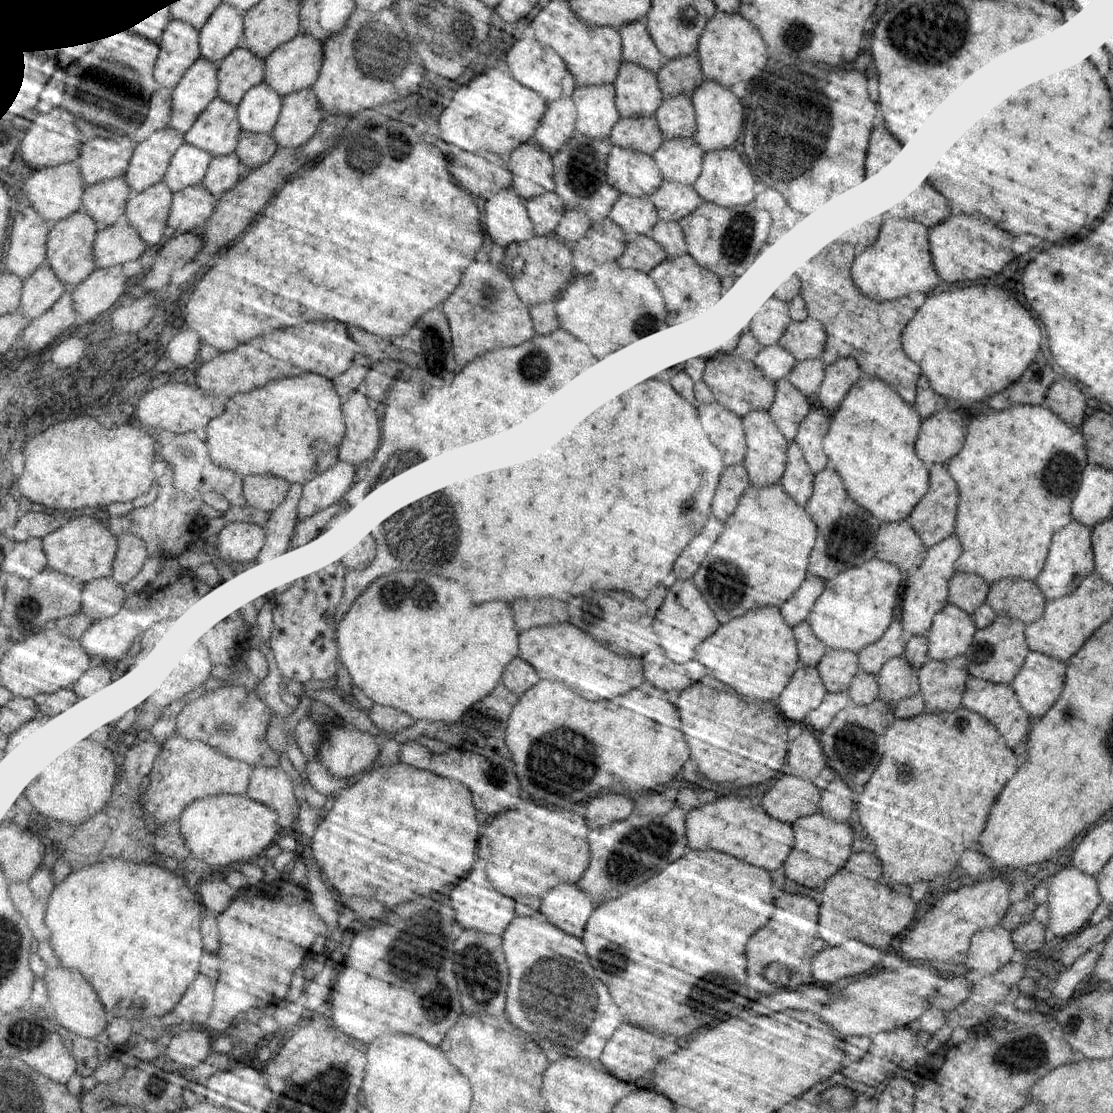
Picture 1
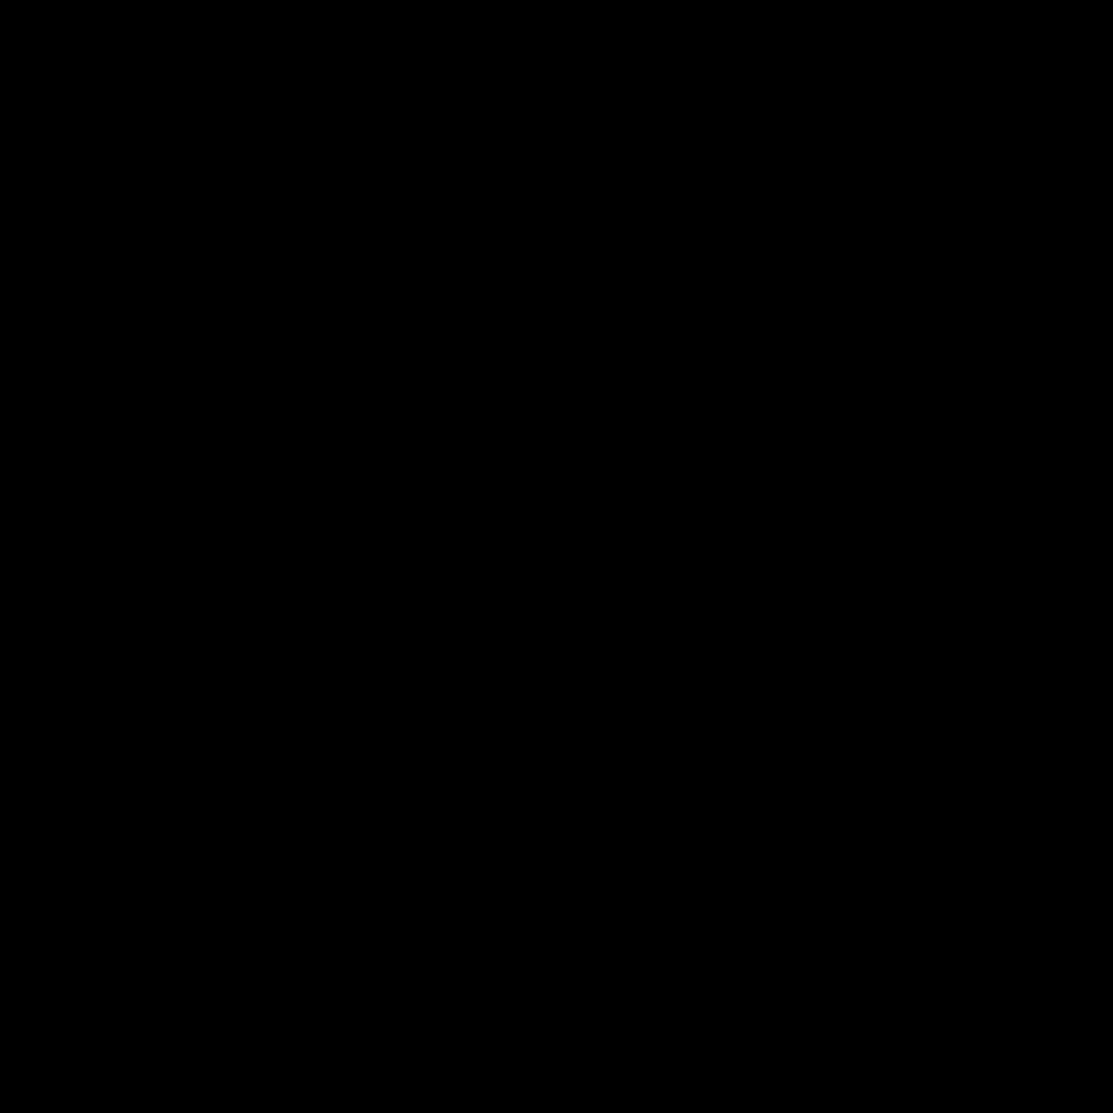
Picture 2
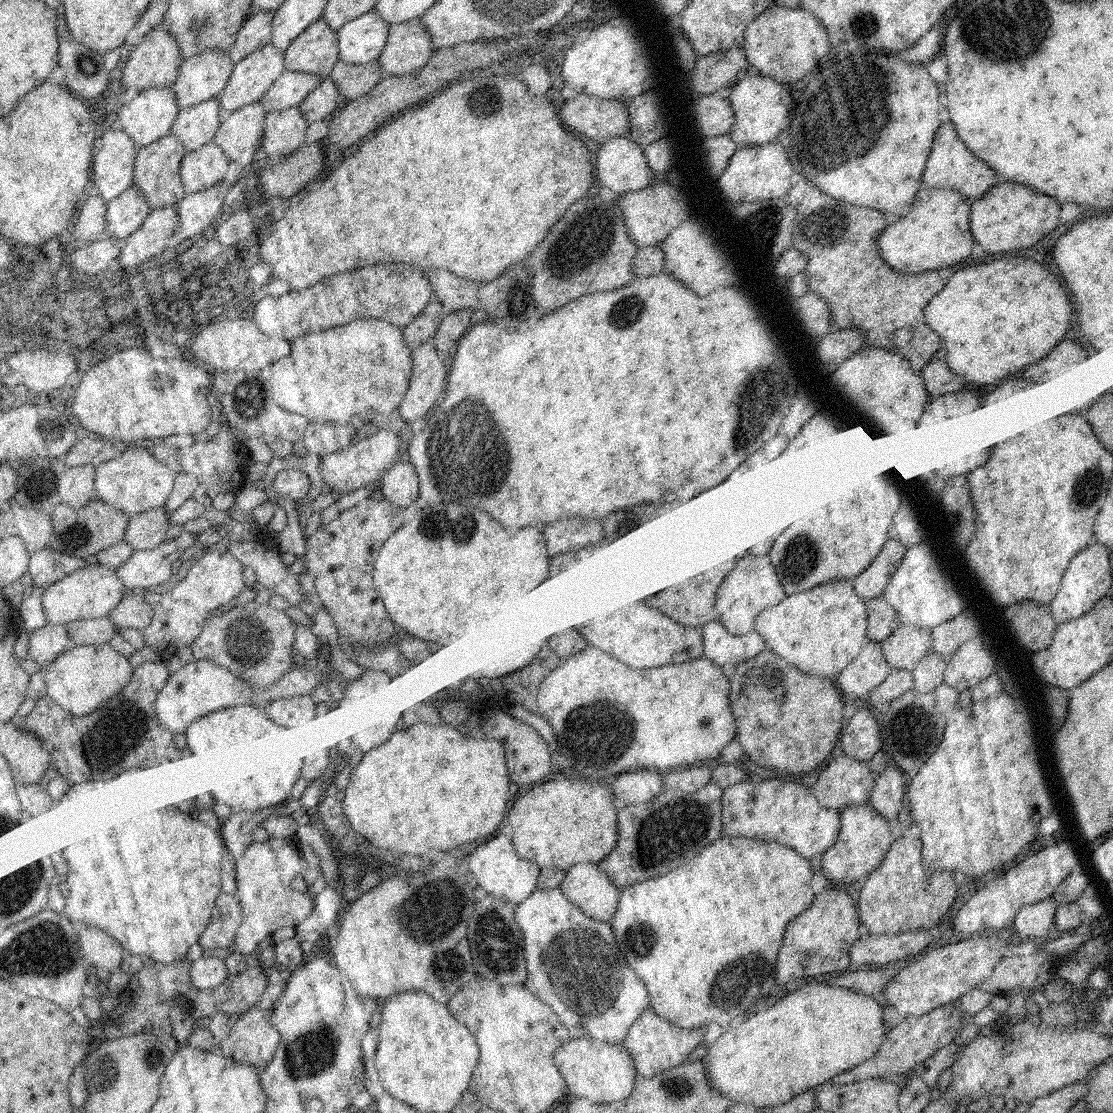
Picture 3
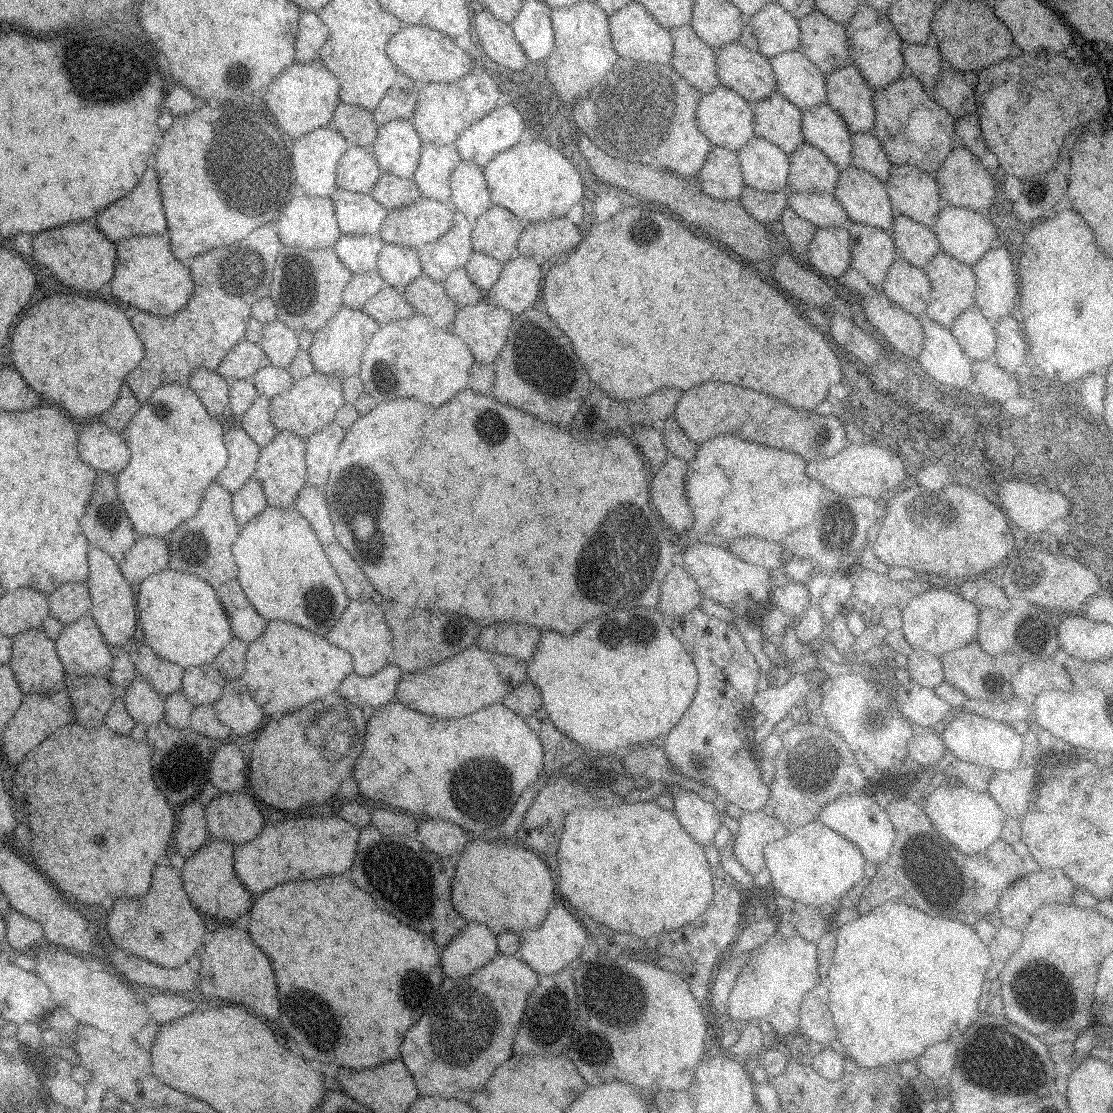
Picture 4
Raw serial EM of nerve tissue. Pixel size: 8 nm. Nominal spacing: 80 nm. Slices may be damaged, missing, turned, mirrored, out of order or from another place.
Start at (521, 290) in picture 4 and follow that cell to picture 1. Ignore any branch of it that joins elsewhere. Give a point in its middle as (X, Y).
(507, 221)

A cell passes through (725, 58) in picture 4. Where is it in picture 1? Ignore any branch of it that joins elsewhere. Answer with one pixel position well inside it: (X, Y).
(275, 21)

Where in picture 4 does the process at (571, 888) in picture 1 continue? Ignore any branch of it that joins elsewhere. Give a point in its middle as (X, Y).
(476, 945)

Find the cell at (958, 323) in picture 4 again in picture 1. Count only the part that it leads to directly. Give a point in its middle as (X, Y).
(43, 289)

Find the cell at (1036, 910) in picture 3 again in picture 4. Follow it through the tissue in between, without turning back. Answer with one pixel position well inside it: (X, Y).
(21, 931)

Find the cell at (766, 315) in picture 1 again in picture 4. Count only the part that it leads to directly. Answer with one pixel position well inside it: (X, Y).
(281, 344)

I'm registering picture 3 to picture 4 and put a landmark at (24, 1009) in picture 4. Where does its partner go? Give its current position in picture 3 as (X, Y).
(1025, 990)

